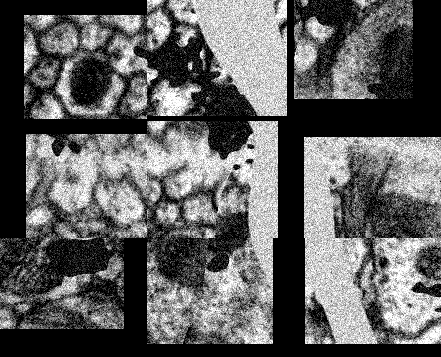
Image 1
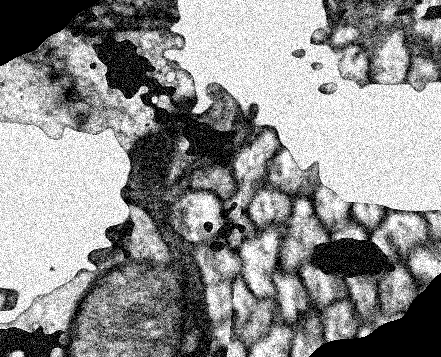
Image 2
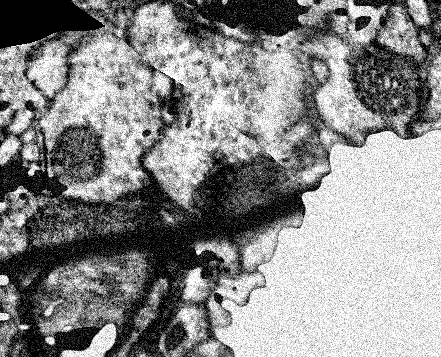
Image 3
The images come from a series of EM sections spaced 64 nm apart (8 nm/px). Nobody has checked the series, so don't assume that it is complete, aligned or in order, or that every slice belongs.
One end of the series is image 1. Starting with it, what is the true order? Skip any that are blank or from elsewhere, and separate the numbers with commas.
1, 3, 2

